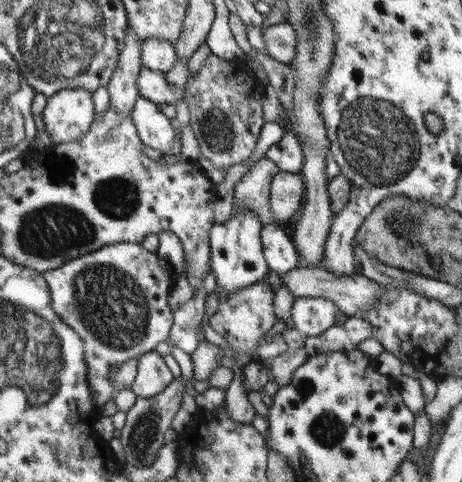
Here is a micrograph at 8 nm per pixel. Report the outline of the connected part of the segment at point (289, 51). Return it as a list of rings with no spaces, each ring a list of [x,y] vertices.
[[[280,23],[265,28],[262,34],[265,50],[274,60],[288,65],[297,55],[297,36],[289,23]]]

